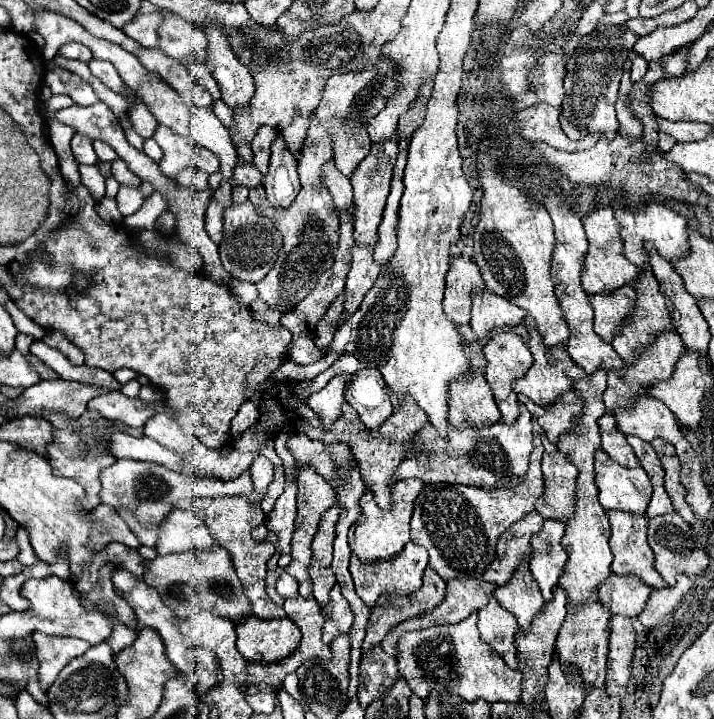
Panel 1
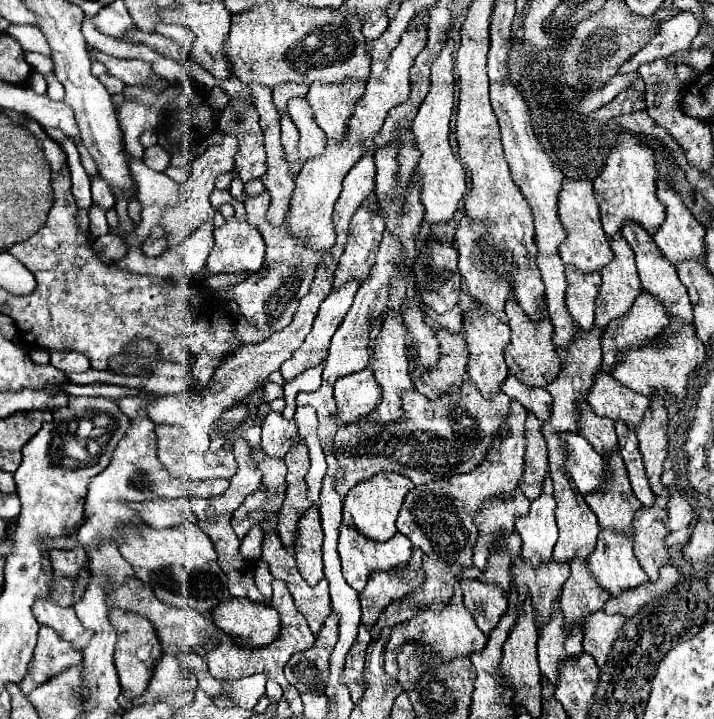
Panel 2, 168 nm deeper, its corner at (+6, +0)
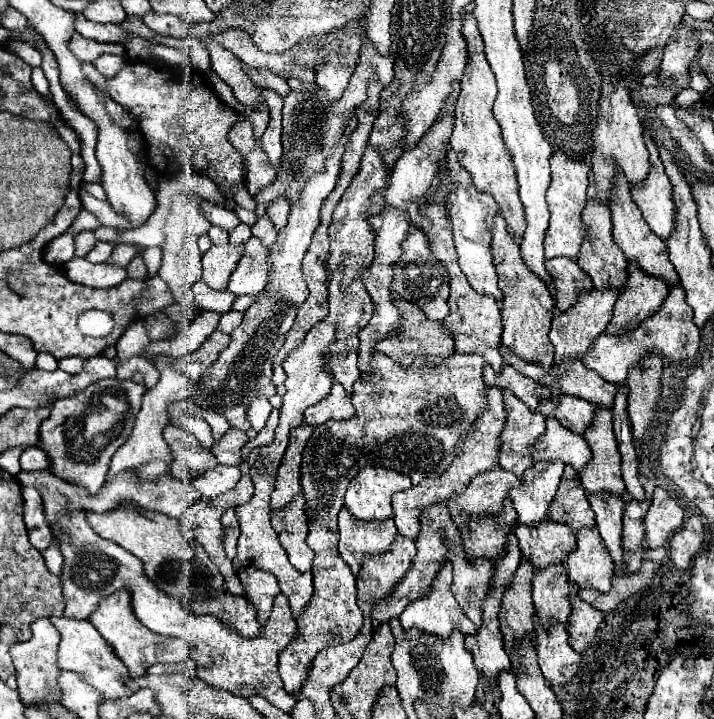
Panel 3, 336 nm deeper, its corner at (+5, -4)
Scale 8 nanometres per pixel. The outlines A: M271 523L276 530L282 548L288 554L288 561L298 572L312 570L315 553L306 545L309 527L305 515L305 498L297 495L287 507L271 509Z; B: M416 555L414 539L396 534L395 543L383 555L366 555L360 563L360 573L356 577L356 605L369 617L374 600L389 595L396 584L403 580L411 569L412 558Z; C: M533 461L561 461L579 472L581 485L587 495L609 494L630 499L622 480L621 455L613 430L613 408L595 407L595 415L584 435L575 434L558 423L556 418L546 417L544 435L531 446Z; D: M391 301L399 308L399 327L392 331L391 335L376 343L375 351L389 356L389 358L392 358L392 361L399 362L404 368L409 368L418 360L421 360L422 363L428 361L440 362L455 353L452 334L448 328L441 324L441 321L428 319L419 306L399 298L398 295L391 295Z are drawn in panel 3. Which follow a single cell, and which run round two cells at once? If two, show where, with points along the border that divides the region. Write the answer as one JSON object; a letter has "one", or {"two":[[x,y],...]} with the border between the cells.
{"A":"one","B":"one","C":{"two":[[583,435],[582,437],[590,449],[591,457],[590,461],[578,471]]},"D":"one"}

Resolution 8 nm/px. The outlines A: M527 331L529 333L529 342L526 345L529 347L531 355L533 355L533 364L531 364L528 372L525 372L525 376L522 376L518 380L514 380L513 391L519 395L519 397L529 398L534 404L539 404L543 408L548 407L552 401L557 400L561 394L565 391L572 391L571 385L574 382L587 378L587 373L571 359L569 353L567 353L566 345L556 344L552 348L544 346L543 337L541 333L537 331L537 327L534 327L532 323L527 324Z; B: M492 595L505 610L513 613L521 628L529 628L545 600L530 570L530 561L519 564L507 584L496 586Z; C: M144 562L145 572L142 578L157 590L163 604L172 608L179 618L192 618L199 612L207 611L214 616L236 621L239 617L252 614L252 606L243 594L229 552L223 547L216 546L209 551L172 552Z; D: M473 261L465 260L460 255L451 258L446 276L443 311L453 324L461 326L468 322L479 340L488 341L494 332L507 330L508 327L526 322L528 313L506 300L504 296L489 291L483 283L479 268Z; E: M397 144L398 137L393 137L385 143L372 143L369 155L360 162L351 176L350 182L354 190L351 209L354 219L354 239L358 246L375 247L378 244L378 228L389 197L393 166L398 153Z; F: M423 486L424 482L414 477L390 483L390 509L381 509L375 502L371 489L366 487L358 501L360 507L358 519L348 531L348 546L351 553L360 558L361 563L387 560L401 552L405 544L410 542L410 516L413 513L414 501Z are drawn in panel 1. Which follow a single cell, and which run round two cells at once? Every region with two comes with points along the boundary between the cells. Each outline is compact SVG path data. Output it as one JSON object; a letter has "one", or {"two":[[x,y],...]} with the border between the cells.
{"A":"one","B":"one","C":"one","D":{"two":[[484,288],[478,289],[471,296],[469,322]]},"E":"one","F":"one"}

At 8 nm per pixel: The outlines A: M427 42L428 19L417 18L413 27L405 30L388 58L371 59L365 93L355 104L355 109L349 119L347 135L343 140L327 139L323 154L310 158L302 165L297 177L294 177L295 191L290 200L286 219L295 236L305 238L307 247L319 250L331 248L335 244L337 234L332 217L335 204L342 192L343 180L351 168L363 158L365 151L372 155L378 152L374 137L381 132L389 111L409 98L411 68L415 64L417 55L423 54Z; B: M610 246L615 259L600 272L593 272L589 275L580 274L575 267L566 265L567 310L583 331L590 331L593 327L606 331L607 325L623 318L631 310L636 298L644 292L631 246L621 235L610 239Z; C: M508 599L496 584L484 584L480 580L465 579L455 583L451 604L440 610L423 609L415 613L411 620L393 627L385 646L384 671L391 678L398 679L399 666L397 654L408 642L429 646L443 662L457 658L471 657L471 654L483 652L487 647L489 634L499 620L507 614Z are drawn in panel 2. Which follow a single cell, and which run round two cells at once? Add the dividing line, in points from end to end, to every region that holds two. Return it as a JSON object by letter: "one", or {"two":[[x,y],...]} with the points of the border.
{"A":"one","B":{"two":[[600,272],[601,284],[596,297],[594,326]]},"C":{"two":[[460,583],[459,587],[464,606],[476,626],[487,637]]}}

